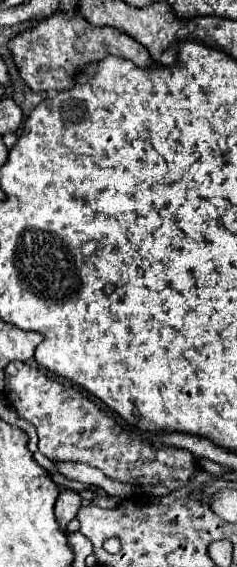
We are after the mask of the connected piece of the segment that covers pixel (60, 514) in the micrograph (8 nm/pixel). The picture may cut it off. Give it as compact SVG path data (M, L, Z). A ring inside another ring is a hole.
M61 485L61 491L59 491L59 499L55 503L55 515L57 515L57 521L61 525L61 529L65 531L67 523L77 515L77 509L81 507L81 495L73 489L67 489Z

